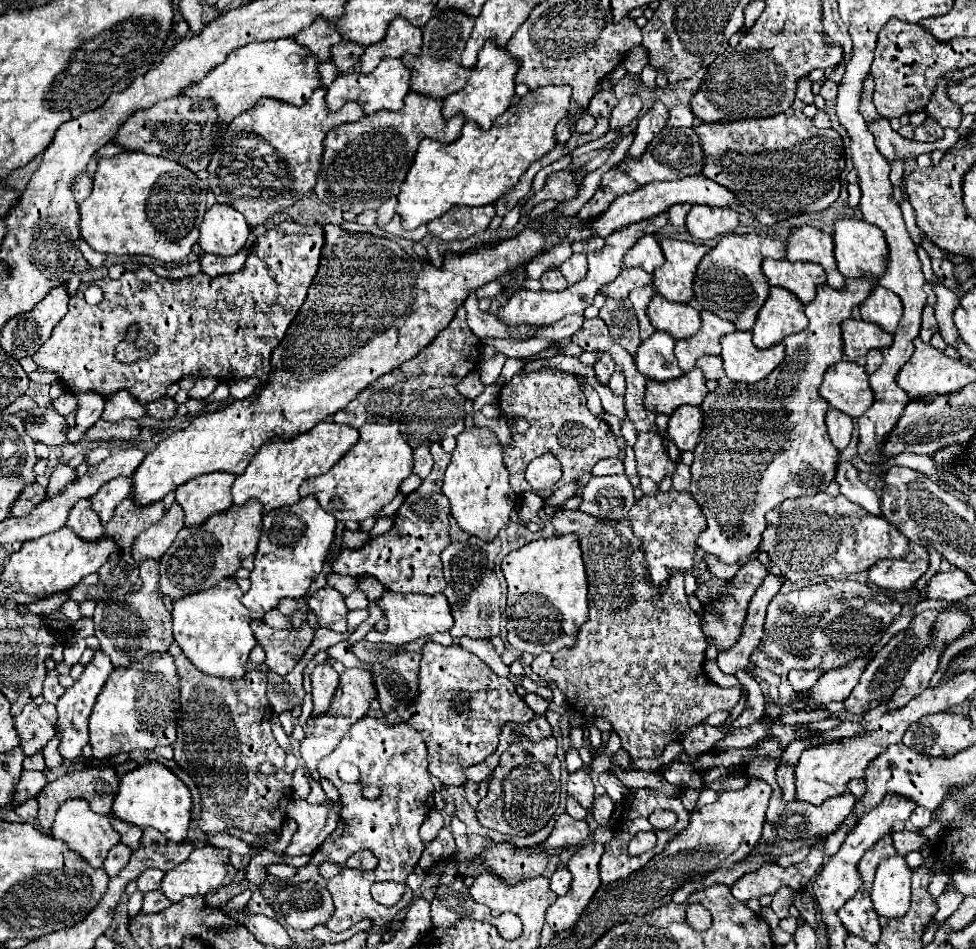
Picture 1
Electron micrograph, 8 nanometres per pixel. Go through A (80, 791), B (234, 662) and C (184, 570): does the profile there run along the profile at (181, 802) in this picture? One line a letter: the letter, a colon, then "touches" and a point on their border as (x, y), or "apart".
A: touches (116, 793)
B: apart
C: apart

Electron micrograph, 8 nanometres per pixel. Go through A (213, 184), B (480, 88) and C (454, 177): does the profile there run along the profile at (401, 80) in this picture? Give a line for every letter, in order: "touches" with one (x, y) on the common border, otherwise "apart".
A: touches (343, 106)
B: apart
C: apart

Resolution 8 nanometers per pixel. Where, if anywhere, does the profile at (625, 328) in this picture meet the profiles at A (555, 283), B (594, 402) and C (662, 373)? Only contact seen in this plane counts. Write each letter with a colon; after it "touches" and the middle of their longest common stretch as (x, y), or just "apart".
A: apart
B: apart
C: touches (637, 348)

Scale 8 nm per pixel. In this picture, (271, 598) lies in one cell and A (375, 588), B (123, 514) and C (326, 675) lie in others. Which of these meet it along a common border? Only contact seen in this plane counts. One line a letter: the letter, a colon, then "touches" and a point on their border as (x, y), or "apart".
A: apart
B: apart
C: apart

